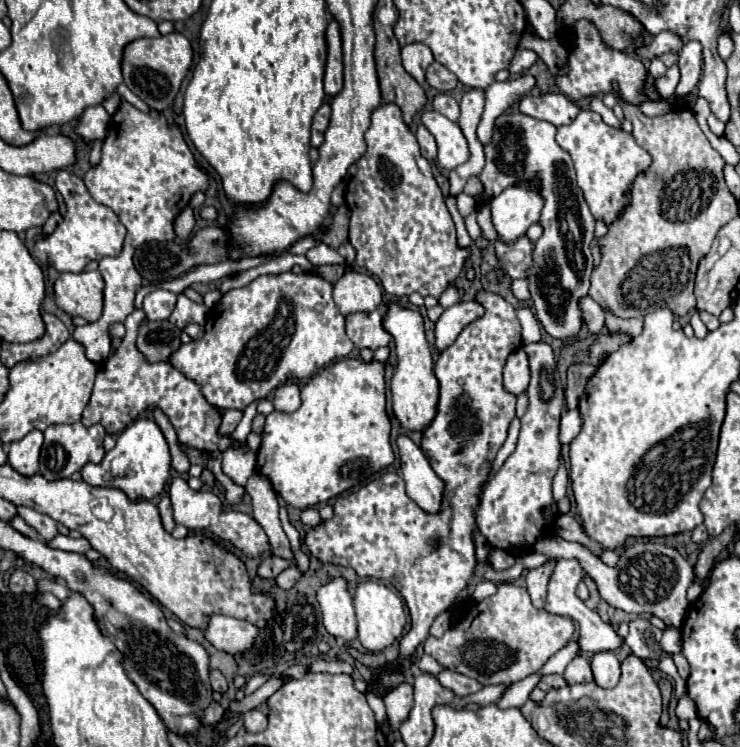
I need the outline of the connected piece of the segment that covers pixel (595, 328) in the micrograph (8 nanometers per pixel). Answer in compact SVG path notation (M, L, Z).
M584 296L580 300L580 312L582 312L582 318L584 318L586 326L590 328L590 332L600 334L604 330L604 312L602 312L600 304L594 302L590 296Z

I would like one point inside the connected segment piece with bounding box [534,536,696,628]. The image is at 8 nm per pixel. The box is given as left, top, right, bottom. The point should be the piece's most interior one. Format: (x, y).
(651, 577)

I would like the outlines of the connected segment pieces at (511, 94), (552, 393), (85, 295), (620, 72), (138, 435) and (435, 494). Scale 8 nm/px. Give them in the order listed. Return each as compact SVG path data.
M524 74L518 78L510 78L506 82L494 82L492 86L486 88L486 108L476 128L476 136L484 146L490 144L492 140L496 118L502 116L524 94L528 94L534 88L534 84L536 84L534 76Z
M544 342L526 344L524 350L528 352L530 370L532 370L532 380L528 386L528 398L530 398L528 412L522 416L522 428L516 450L488 480L480 500L480 508L476 512L478 530L486 538L488 546L494 546L496 550L504 550L514 556L530 552L544 534L552 532L552 524L544 516L546 506L556 504L558 516L570 512L568 496L564 496L558 502L552 496L552 478L558 470L558 456L560 456L558 428L560 428L560 416L564 412L564 386L560 382L554 354L548 344Z
M66 272L54 282L54 300L70 316L82 316L96 322L102 316L104 280L94 272Z
M576 20L572 26L572 34L574 34L574 40L572 40L572 48L568 52L568 72L554 76L556 86L564 96L568 96L572 100L580 100L584 96L588 96L588 98L602 96L602 94L614 92L612 84L618 84L618 96L622 102L638 106L648 100L648 96L644 94L648 72L640 58L630 56L622 50L608 48L606 42L600 38L598 28L590 20Z
M150 418L134 420L128 428L120 432L116 446L110 452L106 452L100 464L88 462L82 468L84 482L92 486L114 486L126 492L132 500L138 500L138 498L152 500L154 496L162 494L168 476L170 476L170 448L162 430Z
M398 436L396 444L406 494L426 512L438 512L444 484L440 484L440 478L432 472L420 446L416 446L408 436Z

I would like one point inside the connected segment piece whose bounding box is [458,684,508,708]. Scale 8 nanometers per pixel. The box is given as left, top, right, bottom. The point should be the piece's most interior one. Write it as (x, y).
(488, 694)

